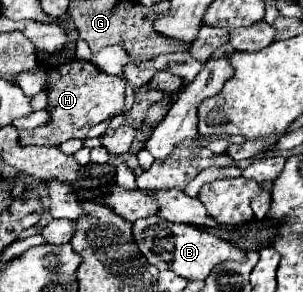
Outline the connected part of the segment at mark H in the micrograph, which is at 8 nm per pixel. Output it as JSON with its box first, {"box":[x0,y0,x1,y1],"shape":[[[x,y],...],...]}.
{"box":[21,60,125,146],"shape":[[[69,60],[59,66],[49,66],[49,70],[45,70],[45,92],[49,122],[33,130],[21,130],[21,146],[59,146],[71,138],[83,140],[91,126],[105,122],[125,106],[125,82],[101,72],[87,60]]]}

